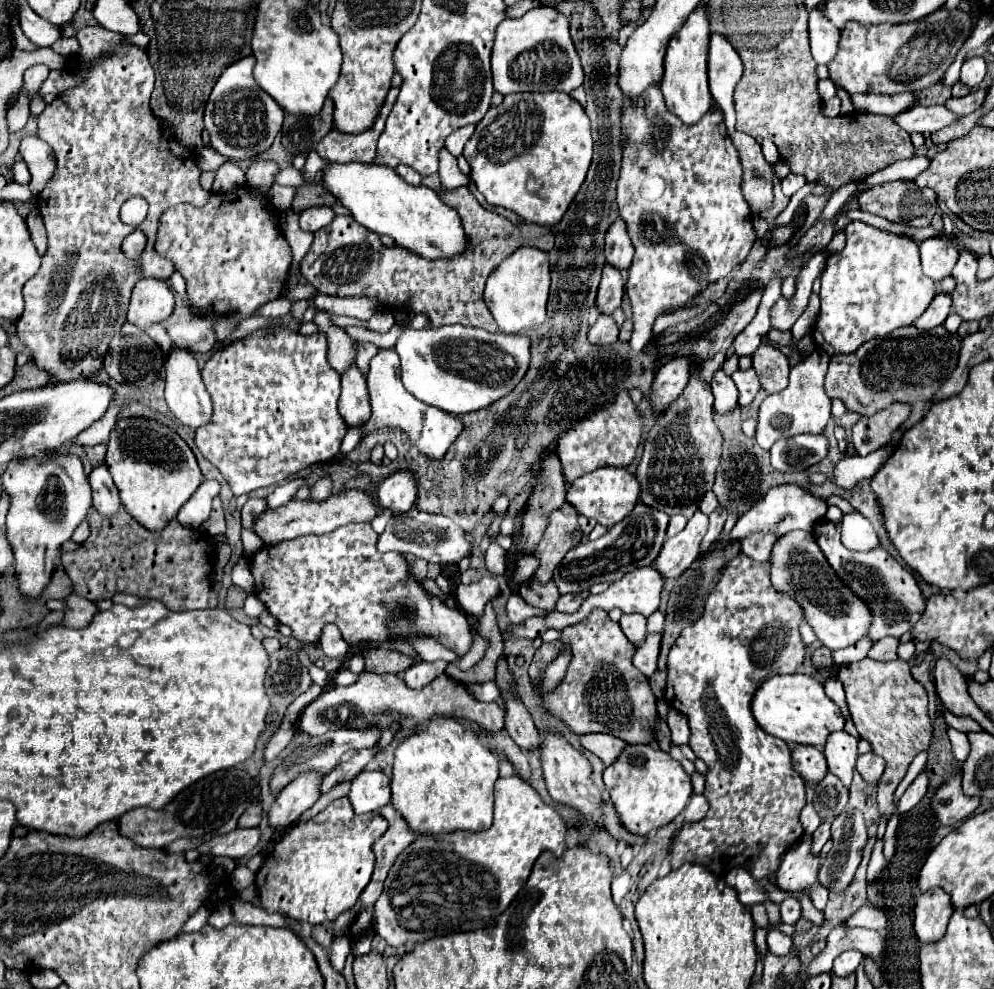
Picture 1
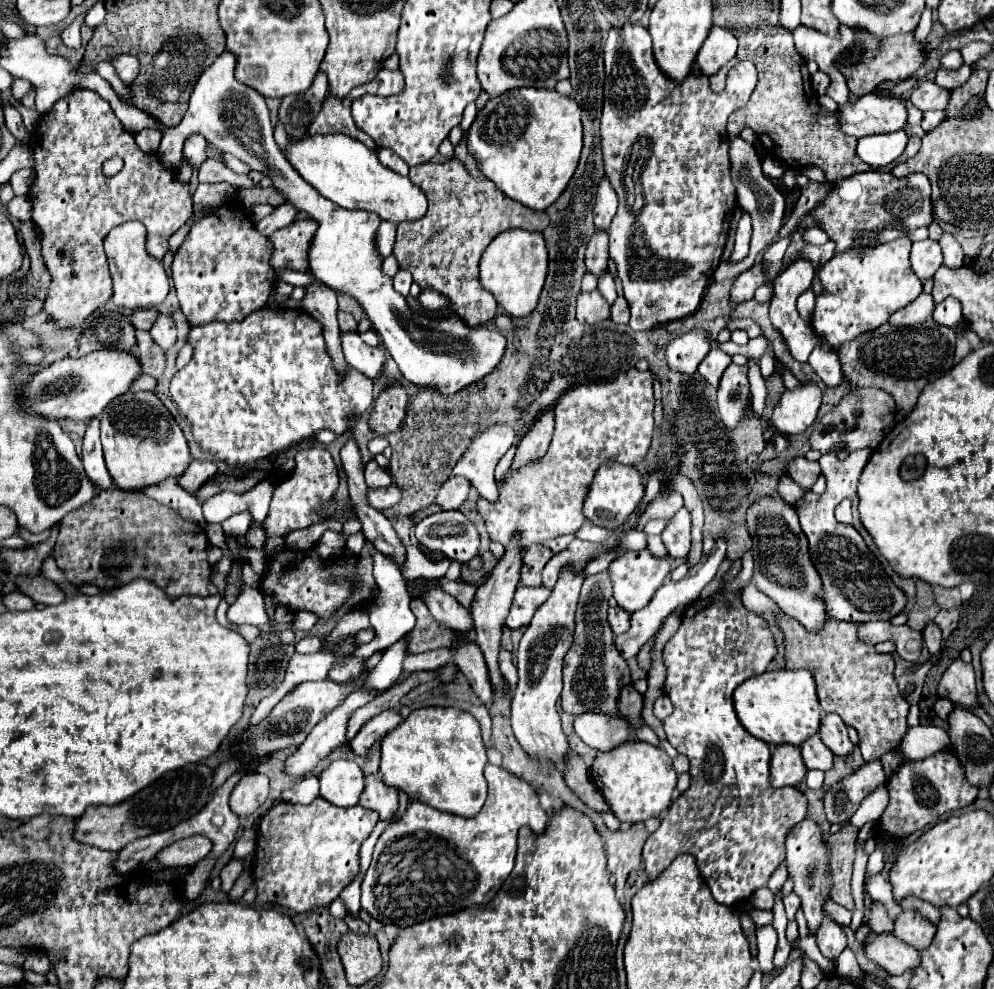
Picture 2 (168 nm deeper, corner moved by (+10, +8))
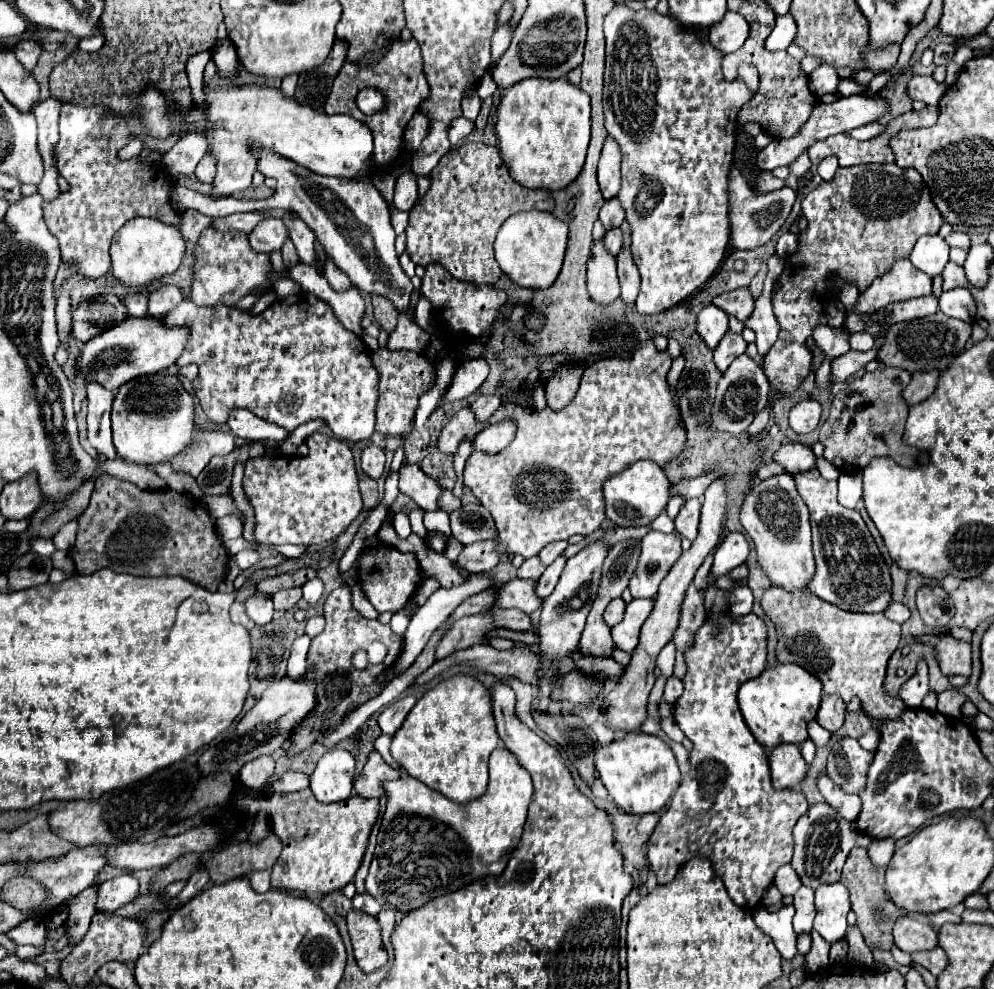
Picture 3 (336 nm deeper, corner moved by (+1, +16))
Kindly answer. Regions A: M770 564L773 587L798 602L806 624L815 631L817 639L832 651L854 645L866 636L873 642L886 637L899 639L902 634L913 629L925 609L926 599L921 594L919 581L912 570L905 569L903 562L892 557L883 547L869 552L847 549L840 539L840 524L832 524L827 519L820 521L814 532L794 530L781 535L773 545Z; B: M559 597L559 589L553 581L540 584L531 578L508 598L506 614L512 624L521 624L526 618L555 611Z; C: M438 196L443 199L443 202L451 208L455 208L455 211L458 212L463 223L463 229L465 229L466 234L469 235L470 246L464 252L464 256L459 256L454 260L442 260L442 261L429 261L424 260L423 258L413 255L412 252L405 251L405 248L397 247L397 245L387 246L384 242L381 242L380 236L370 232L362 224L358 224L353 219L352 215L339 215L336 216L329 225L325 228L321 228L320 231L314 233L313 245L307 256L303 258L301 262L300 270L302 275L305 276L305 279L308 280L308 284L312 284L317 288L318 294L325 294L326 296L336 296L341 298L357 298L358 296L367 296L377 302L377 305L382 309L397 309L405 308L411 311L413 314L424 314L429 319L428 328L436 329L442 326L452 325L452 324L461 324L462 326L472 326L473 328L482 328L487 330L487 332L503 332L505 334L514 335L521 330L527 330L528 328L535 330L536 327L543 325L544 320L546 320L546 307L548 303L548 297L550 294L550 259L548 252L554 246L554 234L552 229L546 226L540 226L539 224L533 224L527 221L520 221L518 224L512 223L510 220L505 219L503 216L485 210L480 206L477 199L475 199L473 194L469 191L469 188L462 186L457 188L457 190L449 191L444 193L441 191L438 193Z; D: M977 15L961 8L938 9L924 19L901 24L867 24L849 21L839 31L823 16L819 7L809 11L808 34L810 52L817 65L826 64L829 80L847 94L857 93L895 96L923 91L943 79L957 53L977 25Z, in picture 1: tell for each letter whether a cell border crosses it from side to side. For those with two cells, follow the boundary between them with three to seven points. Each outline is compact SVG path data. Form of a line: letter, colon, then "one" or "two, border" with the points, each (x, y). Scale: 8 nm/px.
A: two, border (812, 532), (813, 539), (836, 575), (868, 605), (872, 613), (868, 635)
B: two, border (516, 590), (527, 603), (547, 613)
C: two, border (547, 252), (534, 246), (523, 245), (515, 249), (486, 278), (482, 300), (498, 330)
D: two, border (840, 31), (834, 56), (825, 63)

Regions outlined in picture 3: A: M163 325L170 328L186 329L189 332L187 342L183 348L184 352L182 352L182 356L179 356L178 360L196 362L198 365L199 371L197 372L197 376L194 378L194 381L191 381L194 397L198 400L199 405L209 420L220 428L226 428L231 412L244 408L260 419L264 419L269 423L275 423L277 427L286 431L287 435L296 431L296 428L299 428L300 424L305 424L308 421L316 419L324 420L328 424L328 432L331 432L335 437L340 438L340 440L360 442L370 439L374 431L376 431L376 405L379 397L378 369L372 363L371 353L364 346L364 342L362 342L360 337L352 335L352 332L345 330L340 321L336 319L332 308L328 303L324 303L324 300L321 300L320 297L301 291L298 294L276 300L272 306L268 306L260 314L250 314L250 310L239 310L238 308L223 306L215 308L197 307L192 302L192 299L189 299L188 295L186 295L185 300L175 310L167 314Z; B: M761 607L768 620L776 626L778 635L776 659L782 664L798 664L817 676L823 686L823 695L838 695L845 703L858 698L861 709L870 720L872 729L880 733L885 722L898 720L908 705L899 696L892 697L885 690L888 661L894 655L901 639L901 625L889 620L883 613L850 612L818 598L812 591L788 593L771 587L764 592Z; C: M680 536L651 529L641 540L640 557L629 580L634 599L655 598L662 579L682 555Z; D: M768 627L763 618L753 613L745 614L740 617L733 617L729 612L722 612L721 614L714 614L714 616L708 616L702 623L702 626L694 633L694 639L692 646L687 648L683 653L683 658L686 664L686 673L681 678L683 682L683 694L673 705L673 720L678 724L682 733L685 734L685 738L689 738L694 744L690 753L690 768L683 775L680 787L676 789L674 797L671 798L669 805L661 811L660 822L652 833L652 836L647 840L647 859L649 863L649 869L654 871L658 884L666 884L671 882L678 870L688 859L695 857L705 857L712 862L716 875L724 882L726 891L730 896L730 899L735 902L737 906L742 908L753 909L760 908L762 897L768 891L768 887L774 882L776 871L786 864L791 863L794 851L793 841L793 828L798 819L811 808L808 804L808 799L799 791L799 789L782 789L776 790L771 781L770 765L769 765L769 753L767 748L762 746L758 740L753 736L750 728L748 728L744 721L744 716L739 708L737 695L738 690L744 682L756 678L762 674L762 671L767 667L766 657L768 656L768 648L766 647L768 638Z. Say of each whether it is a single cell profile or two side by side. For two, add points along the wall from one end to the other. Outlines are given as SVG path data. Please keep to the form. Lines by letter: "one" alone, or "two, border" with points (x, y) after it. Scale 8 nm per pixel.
A: one
B: one
C: one
D: one

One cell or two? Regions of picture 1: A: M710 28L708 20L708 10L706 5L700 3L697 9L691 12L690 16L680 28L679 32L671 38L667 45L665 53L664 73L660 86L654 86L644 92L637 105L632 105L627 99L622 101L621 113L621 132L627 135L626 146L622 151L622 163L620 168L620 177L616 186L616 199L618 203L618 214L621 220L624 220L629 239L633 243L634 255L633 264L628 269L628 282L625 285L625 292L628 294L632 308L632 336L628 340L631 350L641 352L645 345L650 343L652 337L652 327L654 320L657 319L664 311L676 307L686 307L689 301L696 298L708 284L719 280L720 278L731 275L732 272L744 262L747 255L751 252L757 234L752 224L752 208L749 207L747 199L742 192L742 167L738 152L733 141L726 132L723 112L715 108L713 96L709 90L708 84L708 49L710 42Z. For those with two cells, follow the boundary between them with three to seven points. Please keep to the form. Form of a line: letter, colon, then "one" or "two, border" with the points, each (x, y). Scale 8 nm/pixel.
A: two, border (658, 87), (663, 96), (665, 106), (686, 124), (691, 125), (695, 123), (714, 108)

